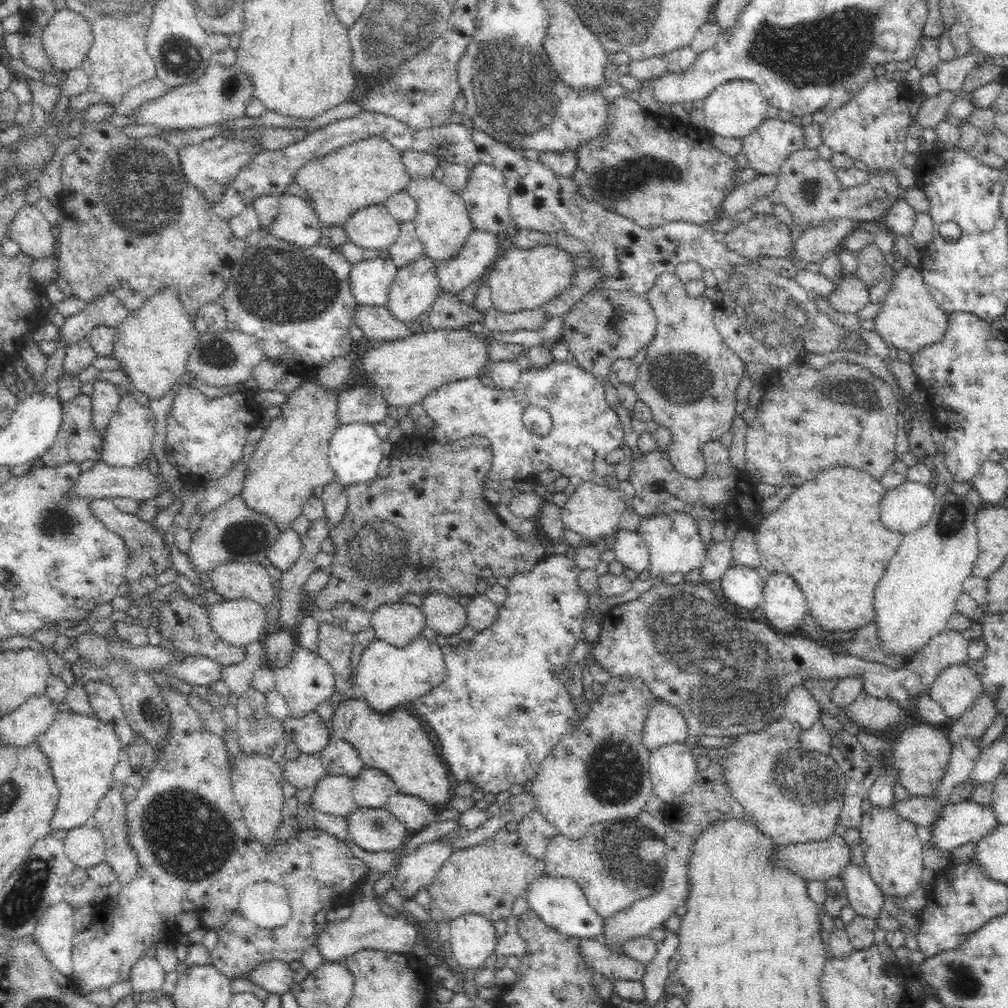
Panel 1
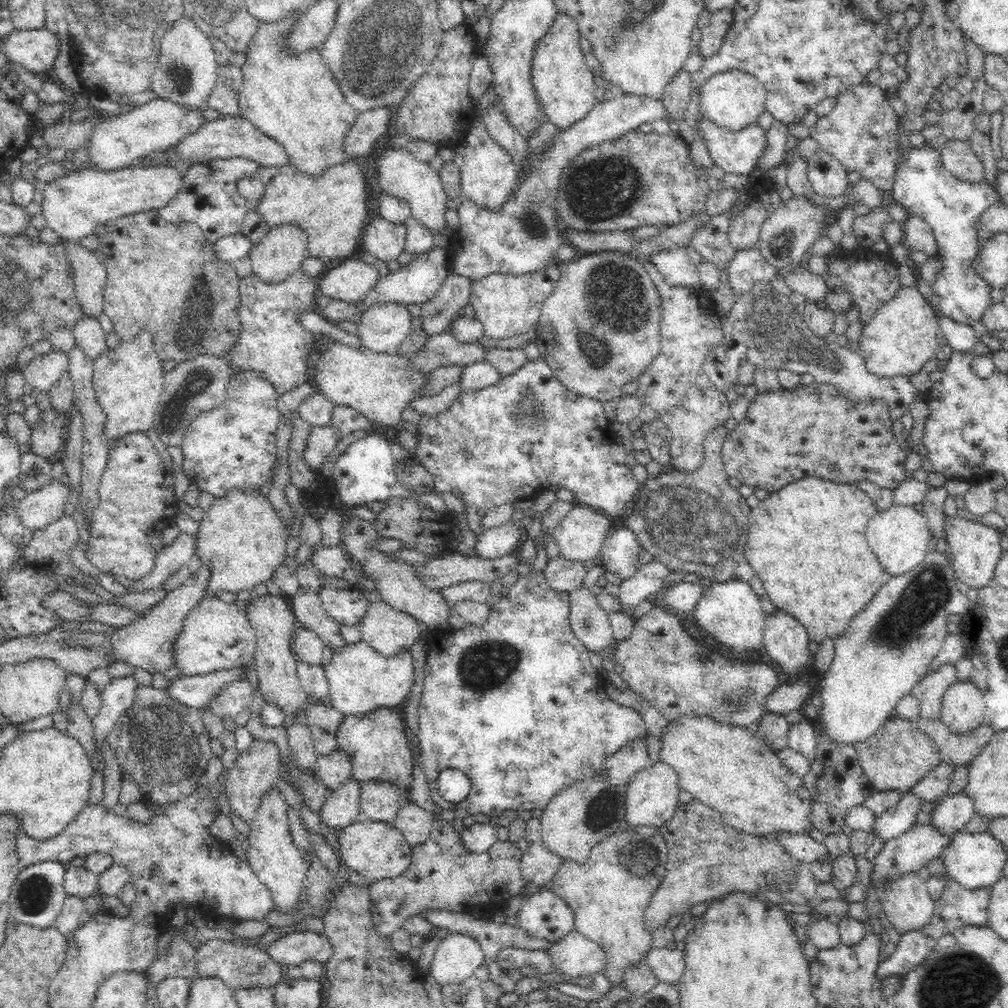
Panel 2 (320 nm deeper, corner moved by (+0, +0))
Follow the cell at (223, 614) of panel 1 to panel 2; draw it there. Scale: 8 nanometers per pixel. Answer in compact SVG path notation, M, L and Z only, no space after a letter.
M206 596L190 611L183 629L173 642L173 666L186 677L233 669L253 660L255 648L255 630L246 612L234 603L226 603L216 596Z

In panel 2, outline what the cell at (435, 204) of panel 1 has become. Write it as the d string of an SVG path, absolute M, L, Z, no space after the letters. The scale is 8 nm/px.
M385 144L386 151L377 161L378 186L383 193L395 198L406 200L411 208L411 216L430 229L439 241L449 234L447 222L444 219L446 212L446 192L441 183L439 172L428 163L416 160L408 149L390 147Z

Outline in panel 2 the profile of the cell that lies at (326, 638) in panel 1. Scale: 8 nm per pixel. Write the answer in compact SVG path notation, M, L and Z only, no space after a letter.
M299 587L292 596L295 622L316 633L316 636L332 650L339 651L348 645L340 633L340 625L328 616L318 593L308 587Z

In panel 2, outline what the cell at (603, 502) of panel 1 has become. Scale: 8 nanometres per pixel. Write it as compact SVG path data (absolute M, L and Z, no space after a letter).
M573 503L569 512L553 530L560 556L572 562L598 562L607 536L613 531L613 519L586 505Z

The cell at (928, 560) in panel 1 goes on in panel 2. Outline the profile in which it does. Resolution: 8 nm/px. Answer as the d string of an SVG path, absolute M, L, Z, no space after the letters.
M926 552L922 562L908 574L896 576L882 586L874 600L850 622L844 634L834 638L835 655L832 664L820 678L820 690L817 690L822 702L822 709L817 713L818 728L829 738L851 746L864 742L894 716L897 702L927 674L931 660L941 649L948 634L946 622L967 615L975 605L956 587L957 579L948 552Z

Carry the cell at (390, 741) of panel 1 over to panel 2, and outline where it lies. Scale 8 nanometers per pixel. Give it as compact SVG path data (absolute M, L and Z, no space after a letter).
M382 707L363 715L344 716L336 730L339 749L348 753L352 776L359 783L368 781L390 782L404 793L412 784L414 759L408 746L405 725L391 707Z

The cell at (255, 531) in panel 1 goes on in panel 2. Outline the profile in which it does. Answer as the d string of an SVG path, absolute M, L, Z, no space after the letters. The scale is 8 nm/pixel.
M196 563L190 578L177 589L169 590L165 597L152 609L143 612L136 620L125 627L109 634L109 641L113 646L111 658L115 662L130 662L135 668L142 668L151 674L164 673L173 666L173 642L177 634L183 629L185 618L190 611L206 596L207 584L210 580L210 569L205 564Z

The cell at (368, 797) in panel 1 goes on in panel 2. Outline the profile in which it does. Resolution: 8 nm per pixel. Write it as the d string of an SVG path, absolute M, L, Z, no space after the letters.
M368 781L360 783L358 806L361 816L372 822L391 823L403 803L400 788L390 782Z

